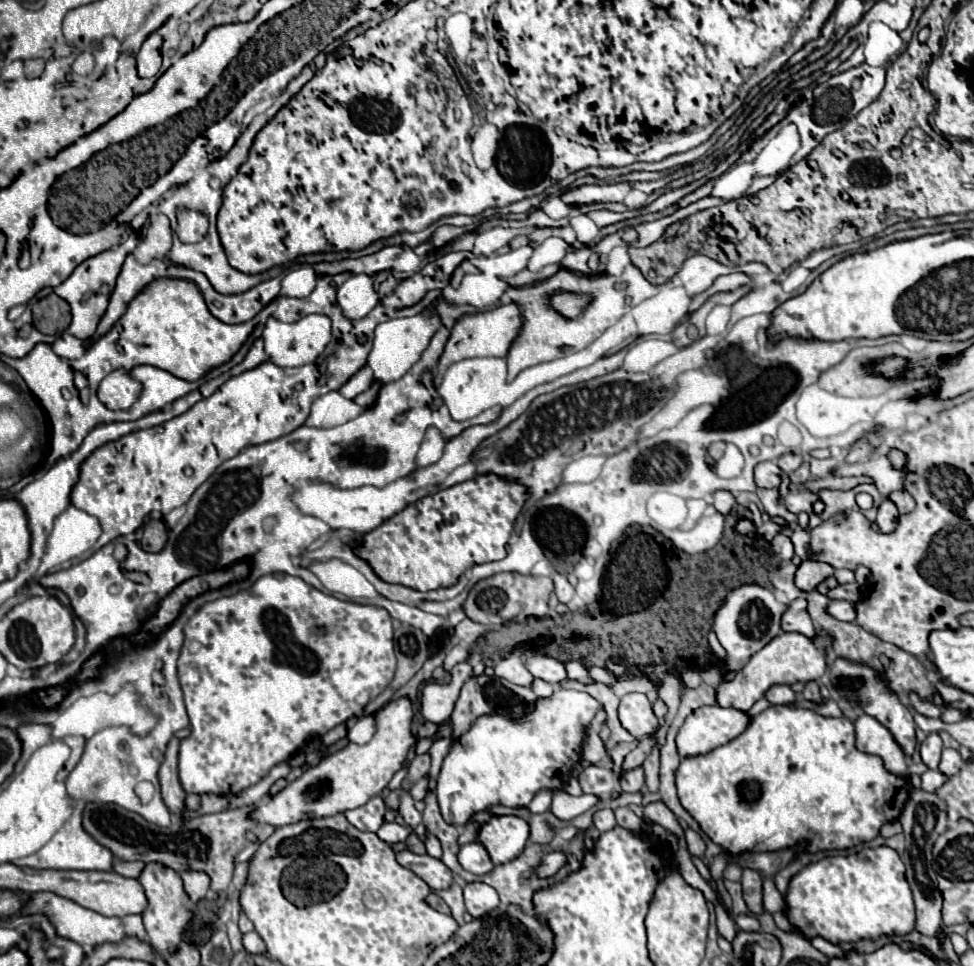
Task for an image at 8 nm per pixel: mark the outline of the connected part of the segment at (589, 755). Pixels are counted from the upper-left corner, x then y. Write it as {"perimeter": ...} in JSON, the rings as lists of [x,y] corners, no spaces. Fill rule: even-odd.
{"perimeter":[[[601,707],[586,730],[586,741],[582,748],[582,759],[598,764],[607,754],[599,733],[606,724],[606,714]]]}

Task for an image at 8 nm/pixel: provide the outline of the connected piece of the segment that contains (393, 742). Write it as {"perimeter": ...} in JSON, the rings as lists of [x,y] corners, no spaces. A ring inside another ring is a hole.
{"perimeter":[[[400,697],[390,701],[374,715],[374,737],[366,745],[348,743],[344,749],[324,757],[316,767],[310,767],[302,773],[300,779],[288,783],[278,795],[270,797],[266,803],[258,805],[250,815],[260,825],[290,825],[302,819],[314,817],[330,817],[336,813],[344,813],[348,809],[356,809],[364,805],[370,797],[380,795],[380,791],[390,783],[392,775],[402,767],[408,757],[410,747],[416,743],[410,725],[412,725],[412,703],[408,697]]]}

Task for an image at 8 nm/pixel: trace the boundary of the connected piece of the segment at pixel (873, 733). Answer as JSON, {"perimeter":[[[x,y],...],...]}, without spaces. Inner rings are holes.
{"perimeter":[[[860,715],[856,719],[856,747],[858,751],[878,755],[886,771],[896,775],[906,775],[908,763],[902,747],[894,741],[890,731],[870,715]]]}

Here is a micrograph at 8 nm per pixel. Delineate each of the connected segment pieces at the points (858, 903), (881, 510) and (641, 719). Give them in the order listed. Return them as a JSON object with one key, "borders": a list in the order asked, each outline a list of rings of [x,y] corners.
{"borders":[[[[886,845],[864,847],[850,855],[832,855],[798,871],[784,895],[786,917],[804,939],[824,937],[826,941],[854,943],[882,935],[904,937],[914,929],[914,899],[904,877],[904,863]]],[[[884,499],[878,507],[878,519],[876,519],[878,527],[882,533],[892,533],[898,525],[898,509],[890,499]]],[[[628,693],[620,701],[620,723],[628,729],[636,739],[650,735],[658,729],[658,719],[652,711],[652,703],[644,693]]]]}

